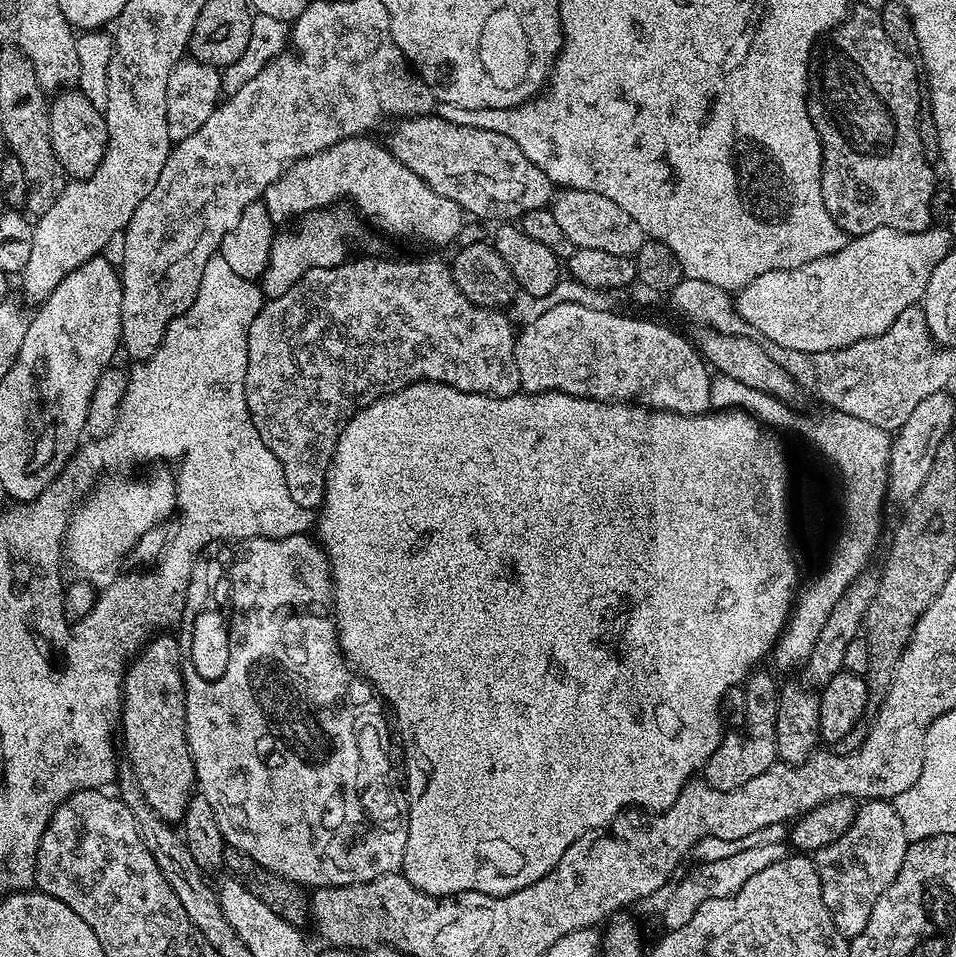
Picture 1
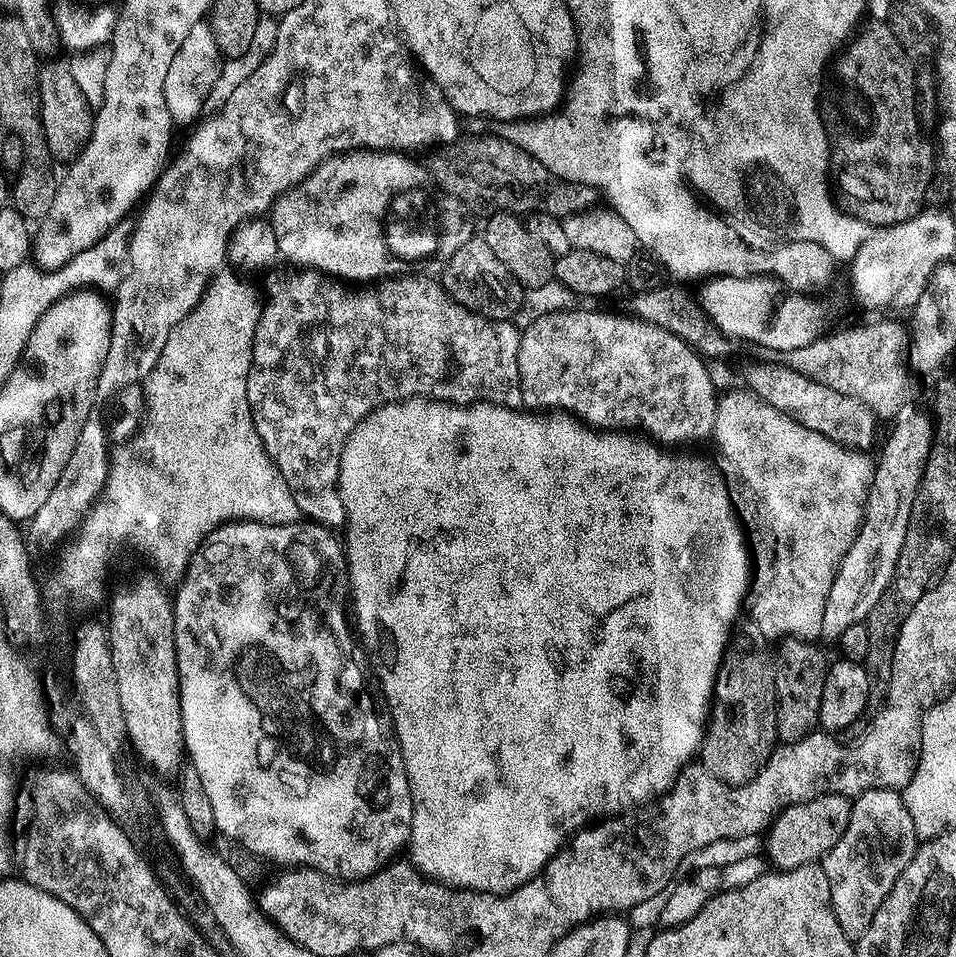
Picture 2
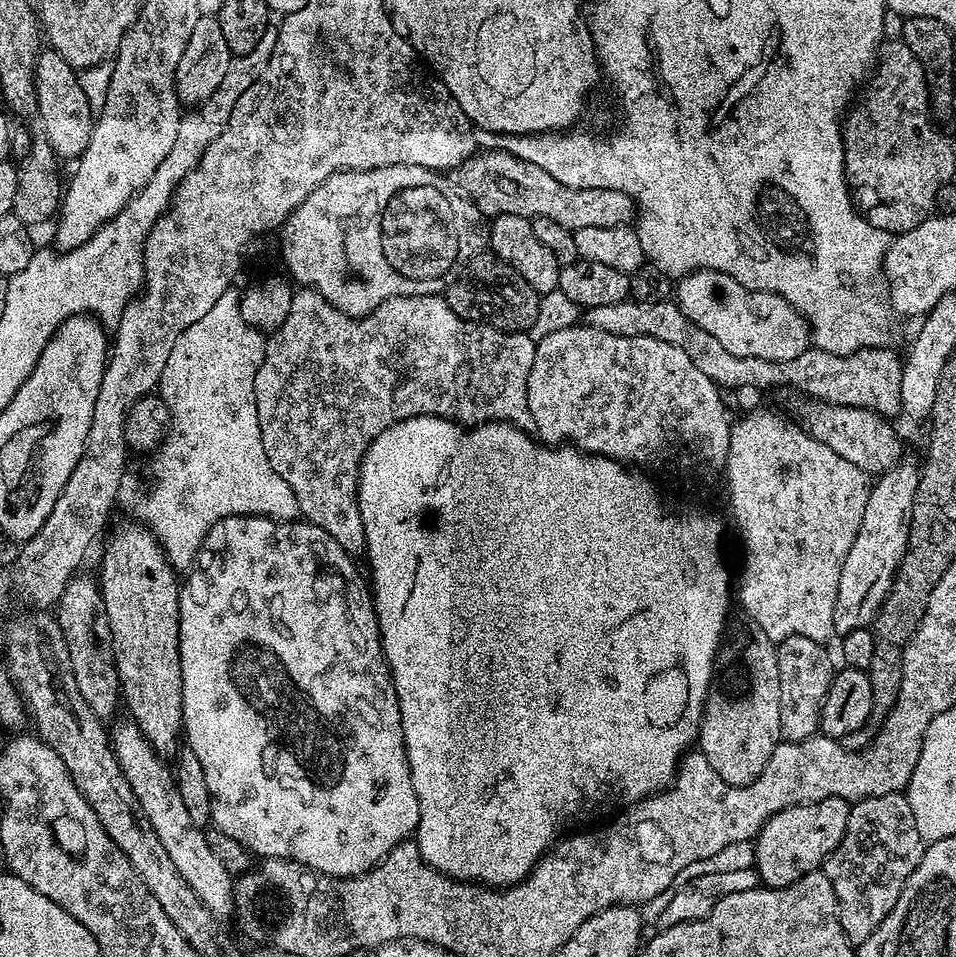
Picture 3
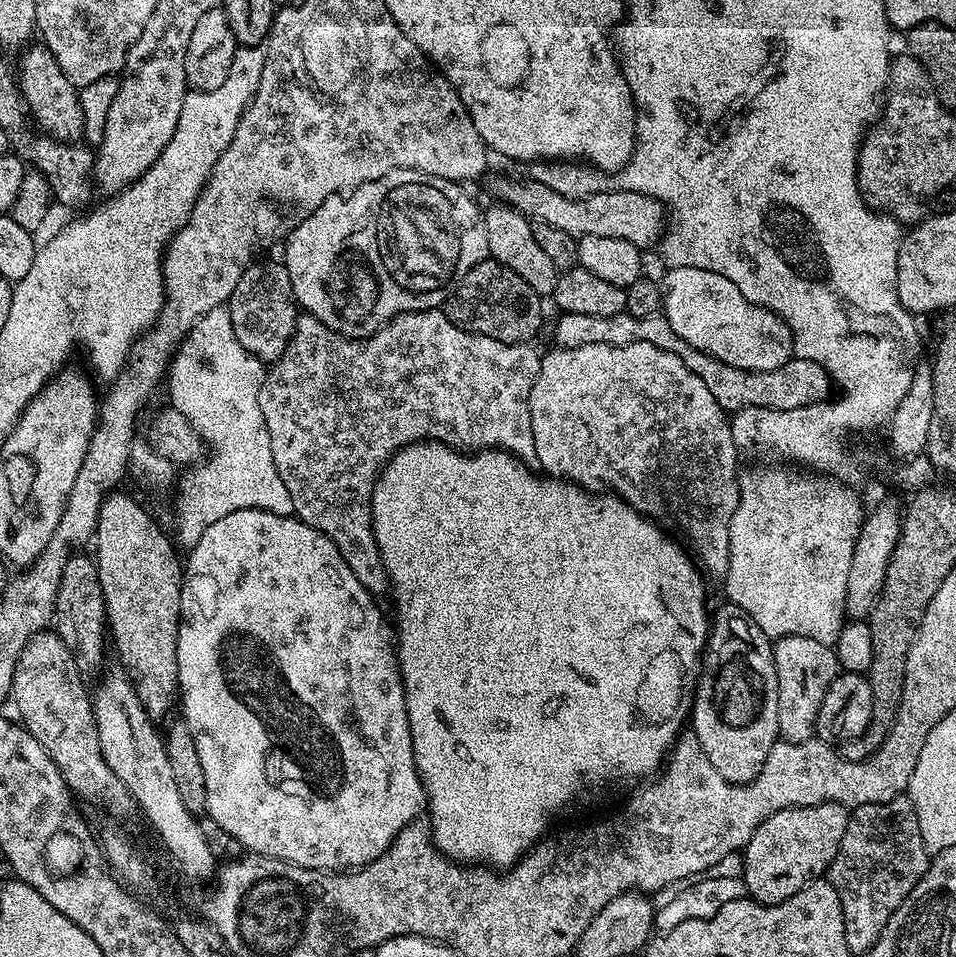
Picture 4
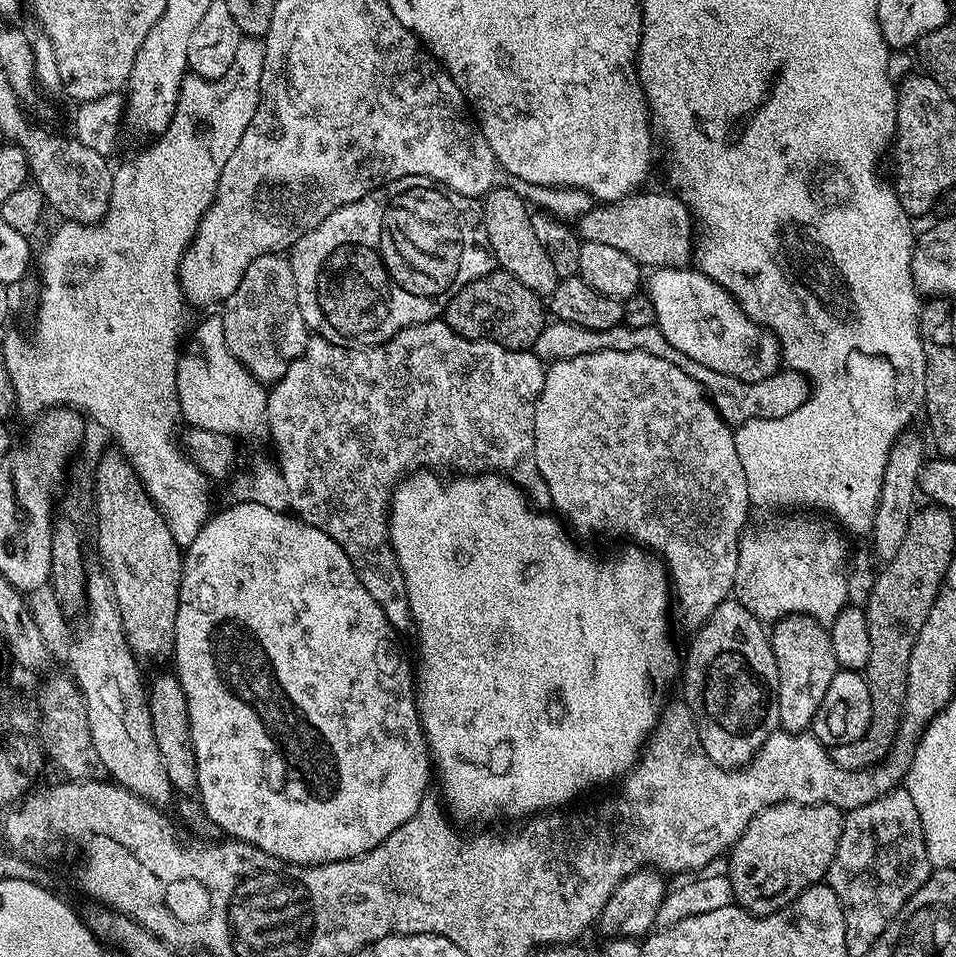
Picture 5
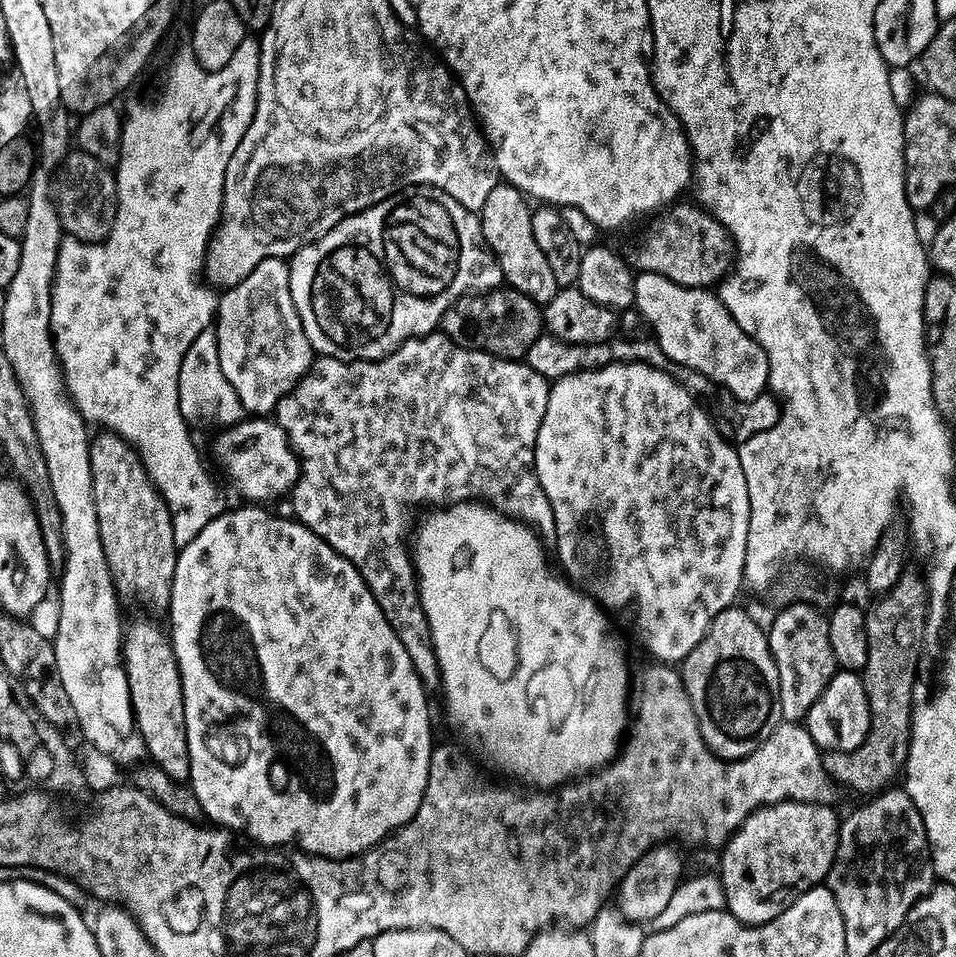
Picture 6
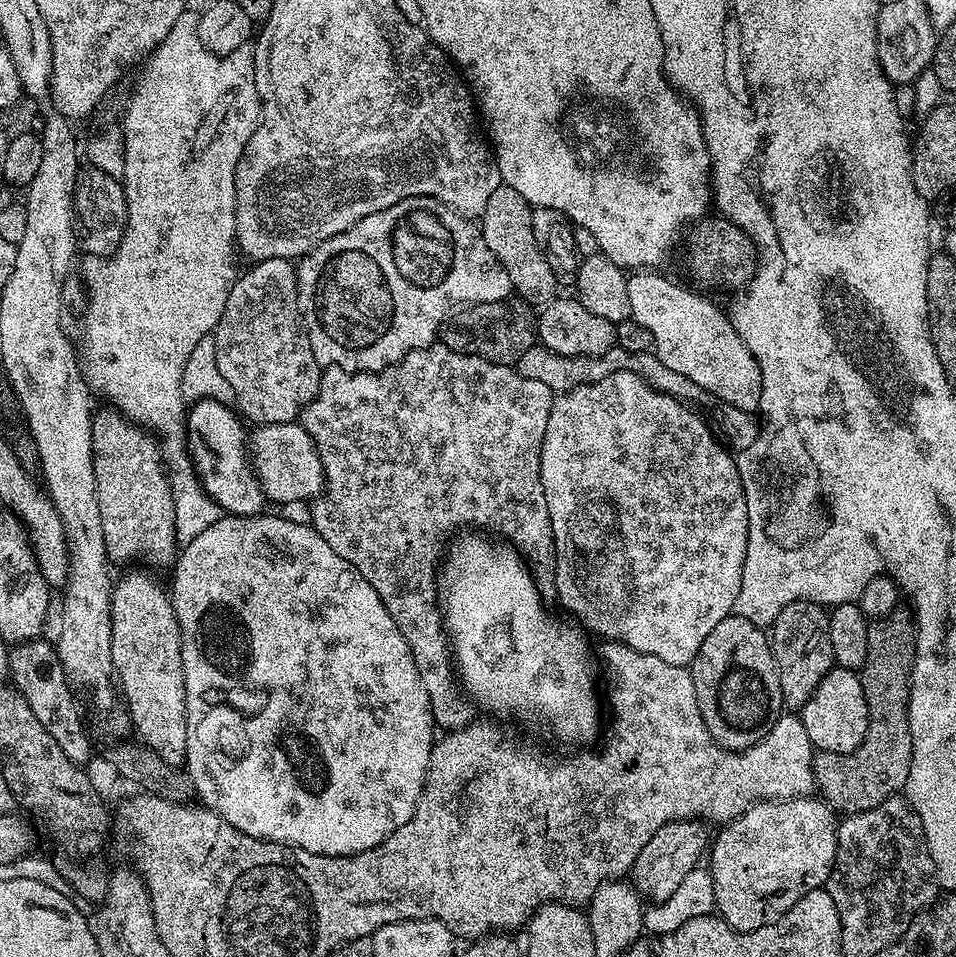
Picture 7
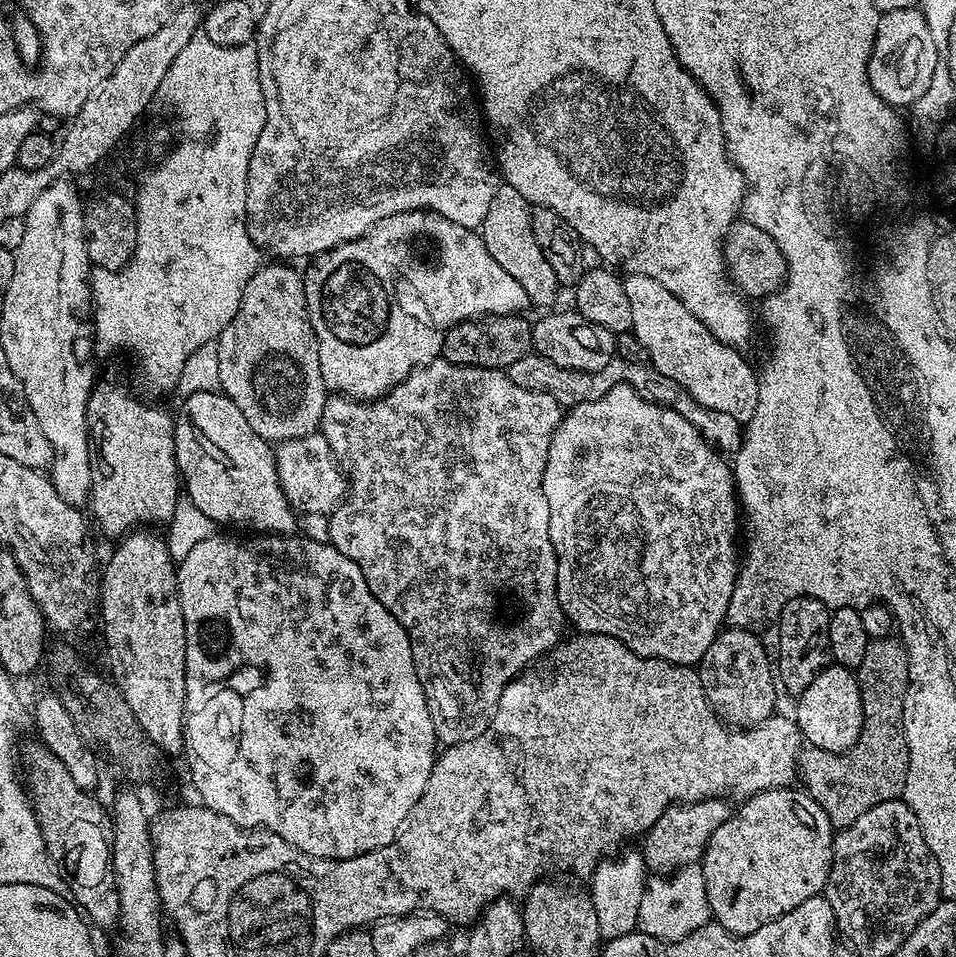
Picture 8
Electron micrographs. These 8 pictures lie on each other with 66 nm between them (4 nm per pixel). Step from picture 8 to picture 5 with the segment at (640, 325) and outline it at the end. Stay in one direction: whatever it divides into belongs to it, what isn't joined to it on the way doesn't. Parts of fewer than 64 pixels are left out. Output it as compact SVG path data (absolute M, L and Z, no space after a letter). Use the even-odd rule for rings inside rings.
M692 266L683 268L657 268L647 277L646 292L652 303L652 312L656 315L655 327L674 346L677 354L684 360L693 360L702 366L710 366L710 370L718 370L718 374L728 374L748 384L762 382L774 373L781 371L782 357L780 342L773 332L752 319L740 309L740 303L718 282L710 279L705 272Z

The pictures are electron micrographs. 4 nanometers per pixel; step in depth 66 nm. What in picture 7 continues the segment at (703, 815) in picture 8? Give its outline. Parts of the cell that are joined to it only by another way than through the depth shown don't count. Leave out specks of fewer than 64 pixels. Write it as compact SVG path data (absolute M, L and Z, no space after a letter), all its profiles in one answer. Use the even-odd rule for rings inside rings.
M675 820L658 829L654 838L642 846L642 854L638 854L634 862L630 880L645 901L659 902L670 898L670 894L682 886L686 874L701 867L703 860L700 859L703 856L705 859L710 848L710 832L708 836L707 830L709 831L699 820Z

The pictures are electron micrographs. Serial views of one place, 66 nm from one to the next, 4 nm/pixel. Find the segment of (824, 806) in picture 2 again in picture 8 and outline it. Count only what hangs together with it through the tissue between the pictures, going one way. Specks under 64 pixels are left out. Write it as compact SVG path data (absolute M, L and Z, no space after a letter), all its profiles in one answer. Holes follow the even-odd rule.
M799 787L771 788L765 792L759 792L757 796L752 796L749 800L743 801L733 811L732 817L726 822L722 822L722 826L718 826L718 830L714 830L710 842L704 848L704 859L699 861L702 878L706 880L706 898L710 902L712 920L719 924L720 927L725 928L726 931L732 933L733 936L754 934L754 930L766 926L766 922L774 922L782 914L792 912L794 906L802 906L802 902L806 902L806 898L821 895L828 881L830 866L832 865L833 839L834 829L826 810L822 810L822 806L818 806L818 802L814 802L814 798L810 798L807 792Z

